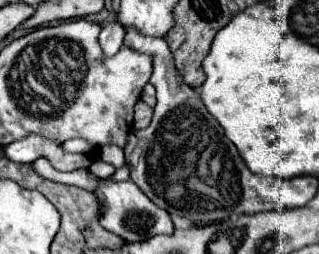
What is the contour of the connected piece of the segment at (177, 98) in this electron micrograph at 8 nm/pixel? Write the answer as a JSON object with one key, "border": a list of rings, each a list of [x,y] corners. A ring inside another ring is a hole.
{"border":[[[126,29],[126,45],[146,51],[154,57],[154,73],[150,83],[156,87],[158,103],[154,107],[152,123],[146,129],[130,131],[124,147],[130,165],[130,179],[170,215],[190,219],[194,225],[208,225],[228,219],[232,213],[266,211],[268,203],[254,197],[250,175],[254,175],[236,145],[224,137],[224,129],[208,113],[200,93],[182,81],[174,67],[174,57],[164,39],[142,37],[134,29]]]}

